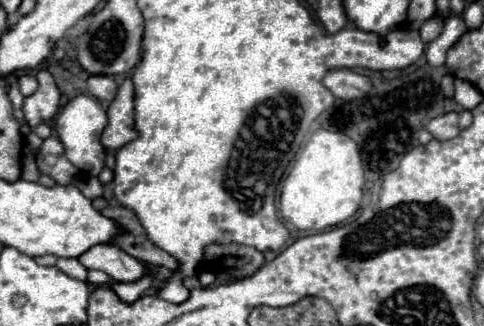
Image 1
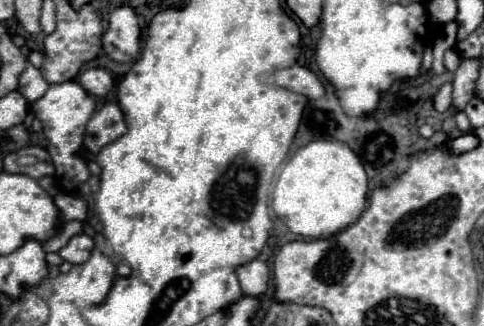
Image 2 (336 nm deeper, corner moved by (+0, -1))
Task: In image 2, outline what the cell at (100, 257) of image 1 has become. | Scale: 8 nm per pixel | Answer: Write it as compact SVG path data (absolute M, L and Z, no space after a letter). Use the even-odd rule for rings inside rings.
M83 233L83 235L75 235L75 237L67 243L67 247L63 247L63 249L59 251L59 255L61 255L65 261L69 261L71 265L79 265L79 263L85 263L85 261L91 257L93 247L95 247L93 239Z

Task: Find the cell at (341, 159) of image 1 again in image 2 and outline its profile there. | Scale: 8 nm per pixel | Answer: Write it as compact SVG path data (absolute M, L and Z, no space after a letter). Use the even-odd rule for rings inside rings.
M317 139L301 147L283 167L273 191L273 211L277 213L277 217L285 221L291 233L313 239L331 237L333 233L339 233L341 229L357 221L357 217L365 209L365 203L367 203L367 177L361 161L357 161L357 155L349 149L349 145L331 139Z

